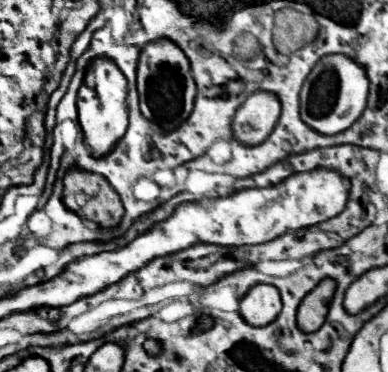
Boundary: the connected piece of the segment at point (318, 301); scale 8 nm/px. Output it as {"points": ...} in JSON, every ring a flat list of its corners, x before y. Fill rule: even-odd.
{"points":[[324,279,302,299,298,307,298,317,296,317,300,331,314,333,322,327,334,289,336,289,336,283,332,279]]}

